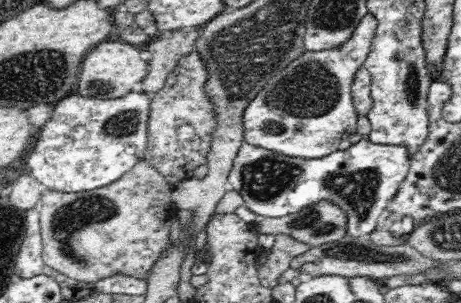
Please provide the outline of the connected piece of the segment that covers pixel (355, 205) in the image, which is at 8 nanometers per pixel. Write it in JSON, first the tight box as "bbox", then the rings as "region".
{"bbox":[228,138,410,238],"region":[[[365,138],[348,149],[336,150],[319,158],[303,158],[283,154],[265,147],[245,142],[234,159],[229,173],[228,185],[244,199],[244,206],[262,218],[281,218],[327,201],[343,210],[346,216],[345,235],[350,238],[368,237],[378,229],[384,211],[394,199],[399,187],[406,179],[410,169],[405,150],[402,147],[375,144]]]}

